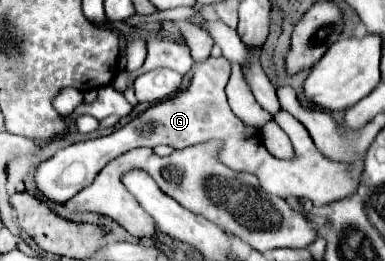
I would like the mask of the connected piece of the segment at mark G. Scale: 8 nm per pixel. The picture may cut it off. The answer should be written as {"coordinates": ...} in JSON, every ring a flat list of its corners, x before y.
{"coordinates":[[206,58,204,62,196,62,192,68,194,76,190,80,190,86,172,98,158,102,150,106,146,112,136,116,132,122,128,122,124,128,96,138,72,144,64,150,58,150,50,160,42,162,36,168,36,188,44,198,66,202,74,194,78,194,82,188,90,186,96,178,96,174,114,158,126,154,128,150,148,146,154,148,158,144,166,144,172,148,188,148,200,142,208,140,222,140,224,148,220,154,220,160,230,166,236,172,248,172,254,174,260,180,260,186,278,198,310,198,314,206,326,206,336,200,350,198,354,194,348,194,348,182,346,182,346,168,348,164,338,164,328,160,318,148,316,148,308,130,302,122,298,122,292,114,280,110,274,116,274,122,290,136,295,151,294,160,278,160,274,158,262,144,262,134,242,124,238,116,228,106,224,88,230,78,230,62,220,58]]}

